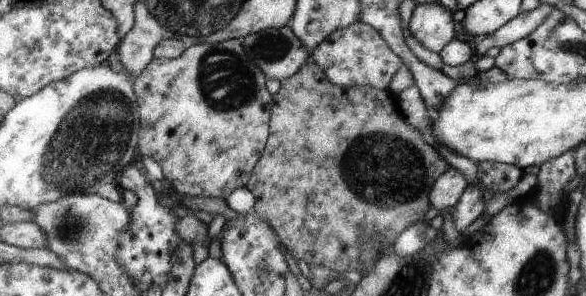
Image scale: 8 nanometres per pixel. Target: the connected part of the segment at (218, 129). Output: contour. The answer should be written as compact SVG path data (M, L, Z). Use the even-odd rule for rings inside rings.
M232 39L215 44L200 41L188 47L187 51L184 51L179 57L152 59L145 69L142 70L142 73L132 81L138 96L138 112L142 119L142 131L139 134L139 151L141 156L151 156L159 163L164 173L165 183L174 189L177 194L189 197L222 197L224 200L227 199L235 189L246 186L247 182L250 181L254 167L263 153L270 134L271 101L273 99L271 99L271 95L269 95L269 91L265 87L265 83L267 83L265 76L262 68L247 55L243 39Z

